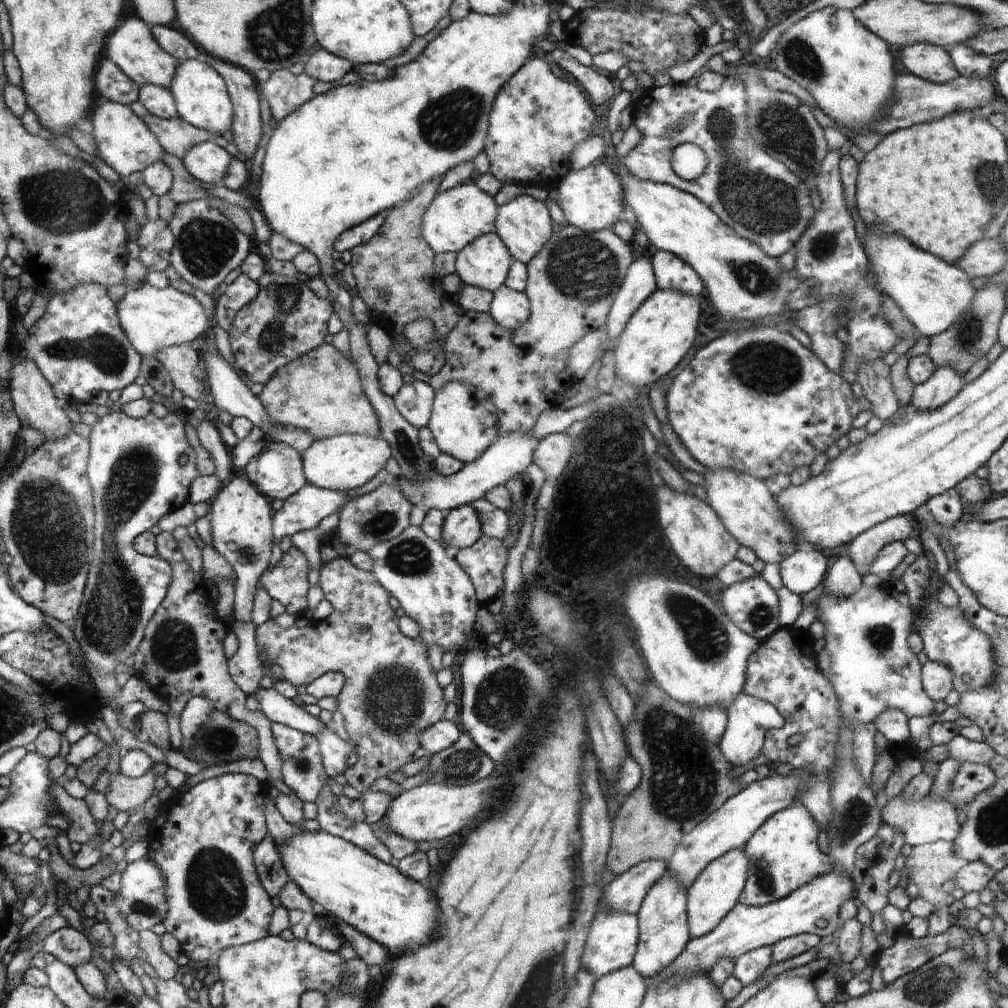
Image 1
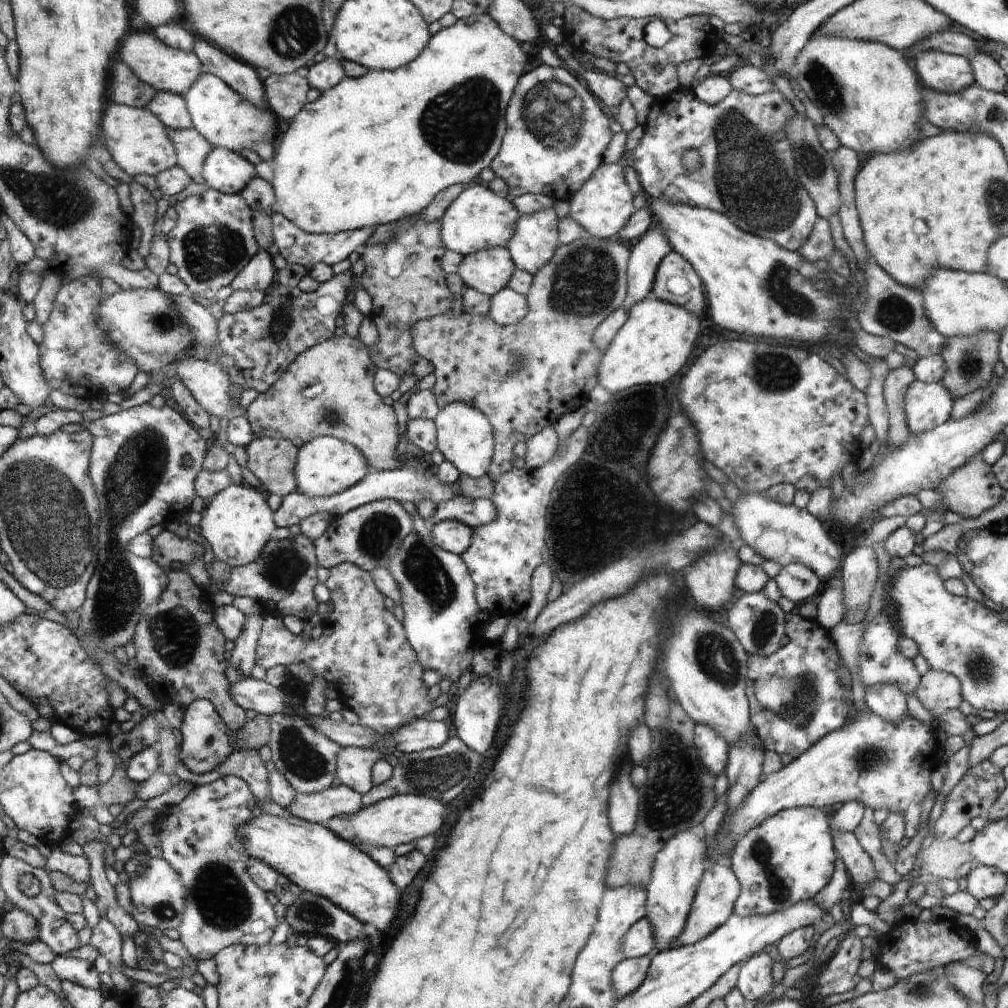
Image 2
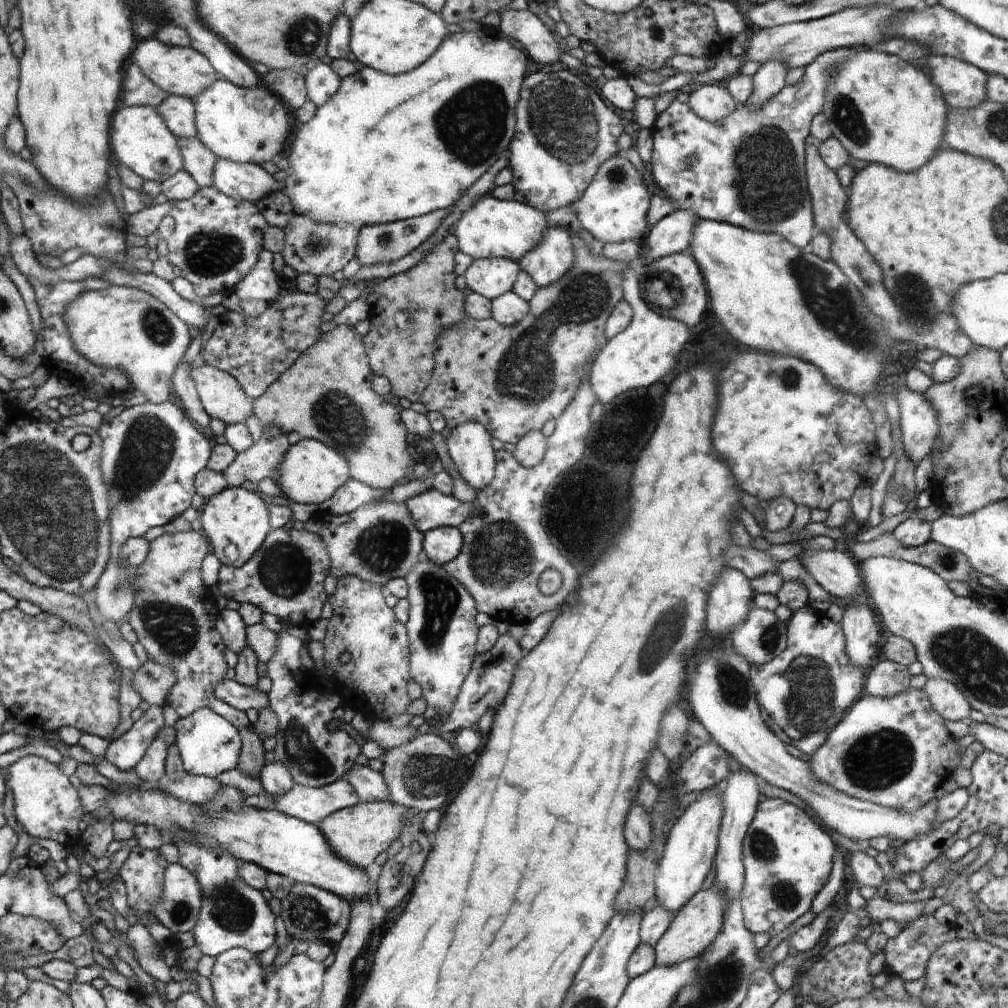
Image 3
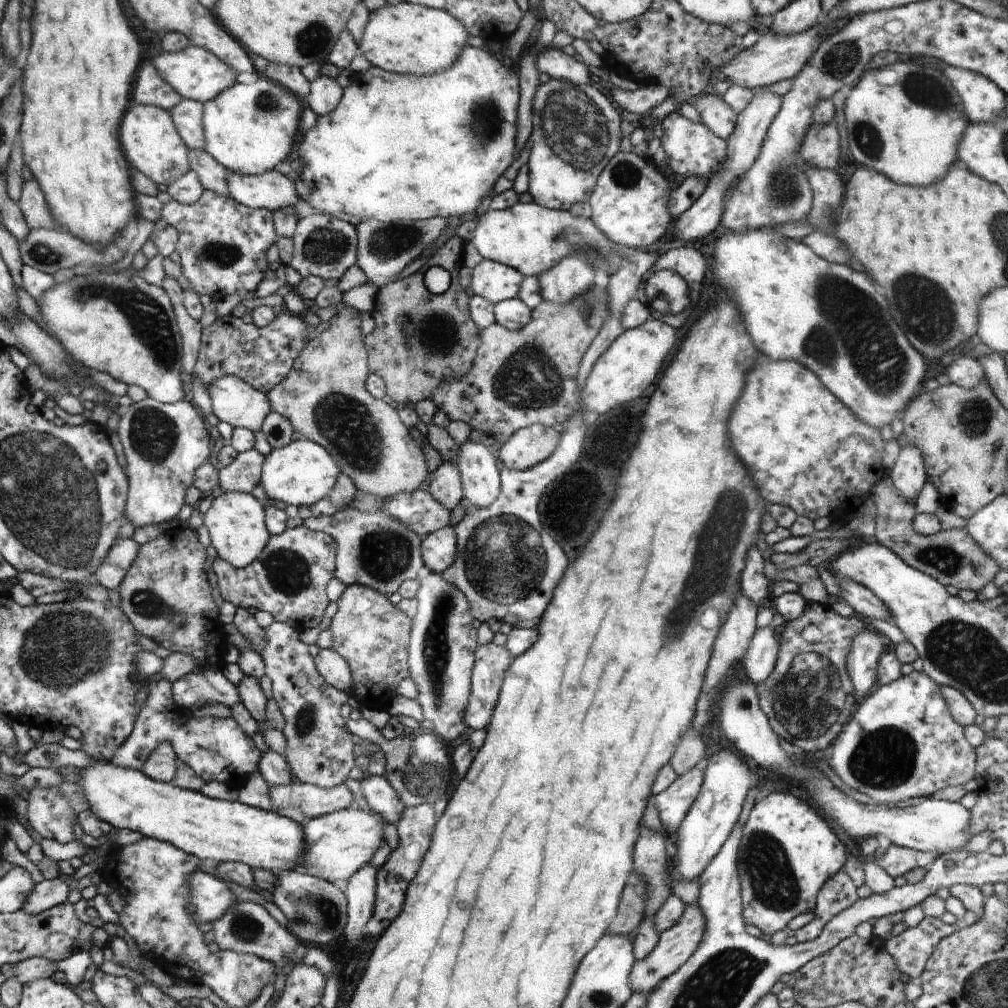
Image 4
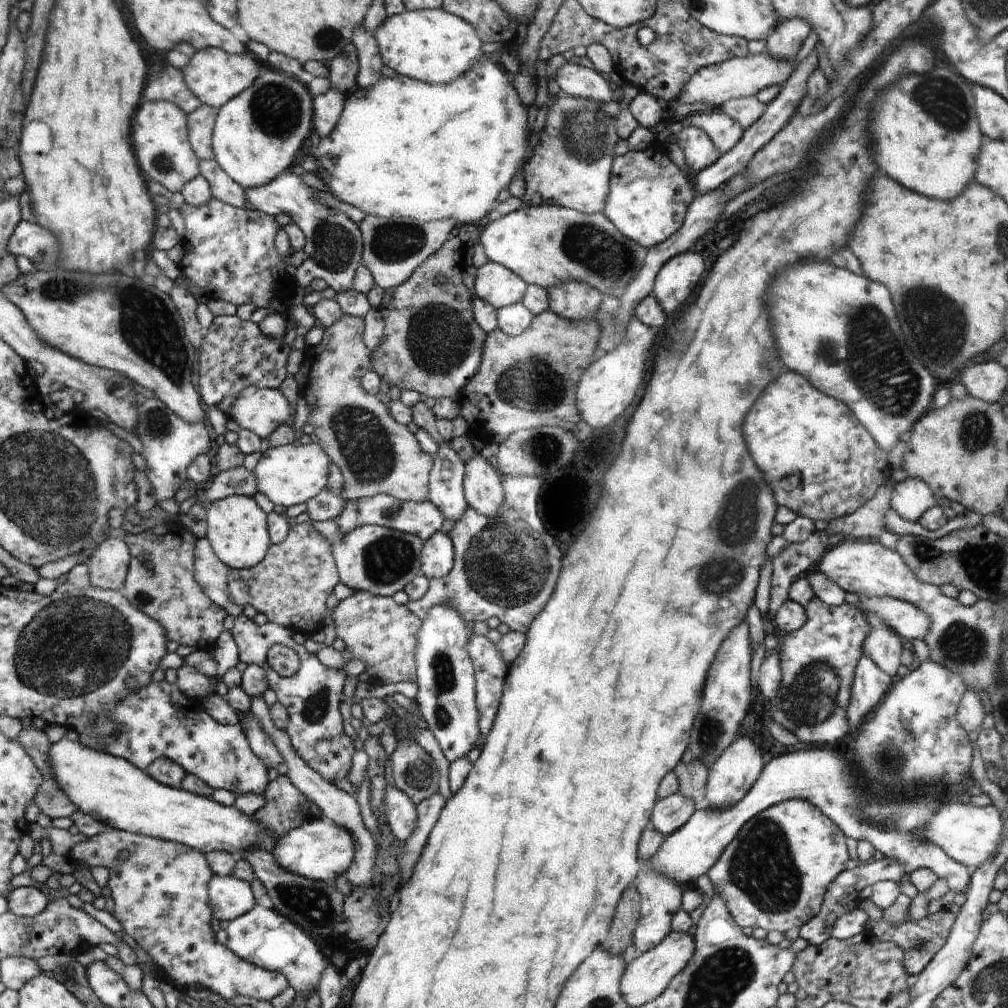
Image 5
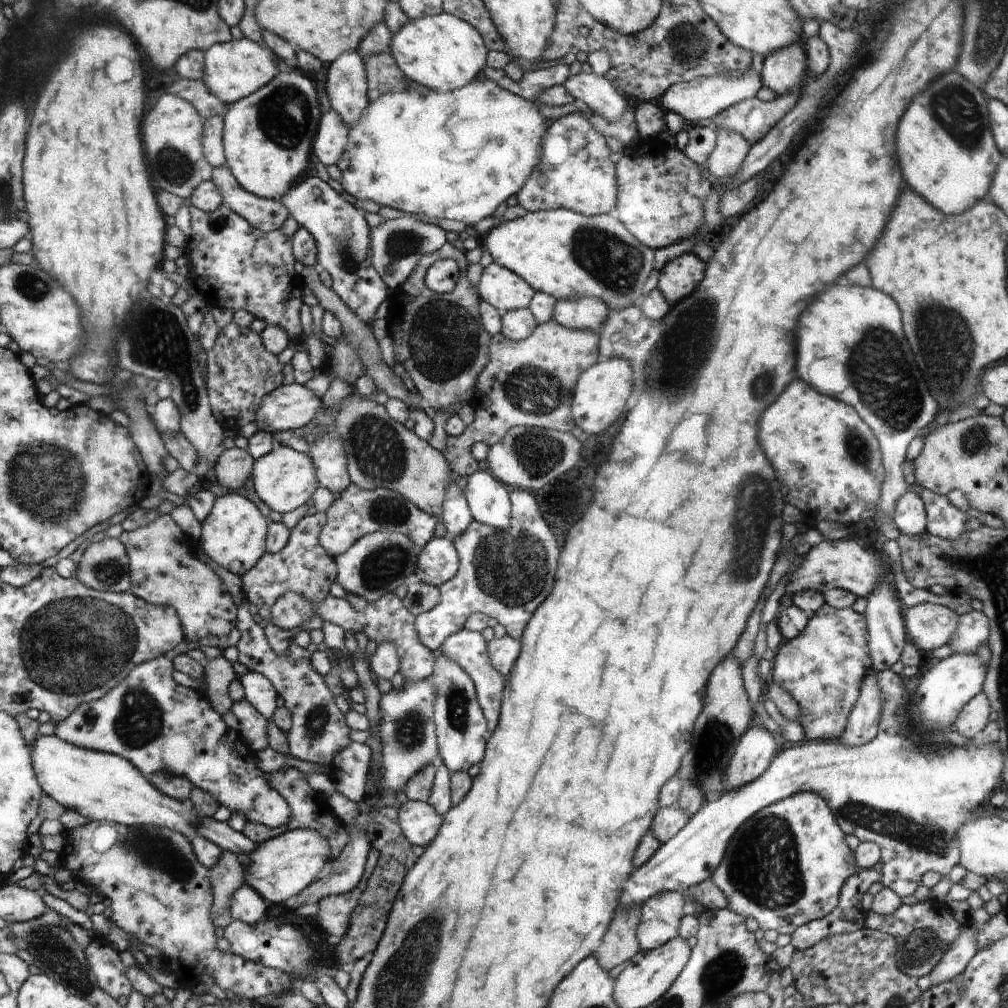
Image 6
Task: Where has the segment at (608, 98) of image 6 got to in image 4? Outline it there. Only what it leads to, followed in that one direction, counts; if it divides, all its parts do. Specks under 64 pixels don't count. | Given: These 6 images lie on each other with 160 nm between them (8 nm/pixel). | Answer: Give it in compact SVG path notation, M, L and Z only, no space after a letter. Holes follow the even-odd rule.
M549 48L544 54L538 54L537 67L539 72L545 72L552 79L569 80L574 84L588 84L590 73L587 65L562 50Z

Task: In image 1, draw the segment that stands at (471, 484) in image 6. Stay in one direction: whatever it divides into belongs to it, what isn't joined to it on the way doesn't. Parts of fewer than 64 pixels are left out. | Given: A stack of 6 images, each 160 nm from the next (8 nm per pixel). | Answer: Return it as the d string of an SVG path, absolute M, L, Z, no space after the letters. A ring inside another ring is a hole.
M452 380L442 390L435 391L427 428L430 428L440 453L450 454L466 465L484 454L499 436L498 420L498 410L480 388L468 382Z

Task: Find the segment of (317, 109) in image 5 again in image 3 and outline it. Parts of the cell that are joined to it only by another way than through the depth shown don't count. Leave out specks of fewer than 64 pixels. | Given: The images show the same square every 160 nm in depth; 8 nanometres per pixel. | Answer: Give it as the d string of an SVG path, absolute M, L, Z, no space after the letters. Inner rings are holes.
M315 62L310 65L308 75L305 76L305 85L309 100L319 107L336 94L341 85L341 78L329 64Z

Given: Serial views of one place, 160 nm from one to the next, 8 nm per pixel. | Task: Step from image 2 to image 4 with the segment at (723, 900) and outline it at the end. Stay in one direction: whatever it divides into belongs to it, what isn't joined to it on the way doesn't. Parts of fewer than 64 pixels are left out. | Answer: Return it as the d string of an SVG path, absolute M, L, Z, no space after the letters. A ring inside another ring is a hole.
M698 905L685 907L680 920L659 934L658 944L642 960L636 962L630 976L630 986L634 993L648 995L656 989L666 977L676 972L694 954L703 937L705 929L705 916Z

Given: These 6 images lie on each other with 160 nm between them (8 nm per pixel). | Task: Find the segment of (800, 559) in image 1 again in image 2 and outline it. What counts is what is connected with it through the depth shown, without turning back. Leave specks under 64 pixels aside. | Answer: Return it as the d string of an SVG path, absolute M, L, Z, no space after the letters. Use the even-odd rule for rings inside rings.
M800 563L783 566L774 580L781 596L790 599L796 606L804 604L806 598L814 596L819 589L822 589L822 580L817 574Z

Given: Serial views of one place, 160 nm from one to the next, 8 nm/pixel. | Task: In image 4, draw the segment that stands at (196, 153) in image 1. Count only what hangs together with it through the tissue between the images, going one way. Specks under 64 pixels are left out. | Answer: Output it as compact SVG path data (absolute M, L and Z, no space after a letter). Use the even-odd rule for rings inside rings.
M279 171L259 175L228 172L230 197L253 209L278 211L298 203L296 184Z

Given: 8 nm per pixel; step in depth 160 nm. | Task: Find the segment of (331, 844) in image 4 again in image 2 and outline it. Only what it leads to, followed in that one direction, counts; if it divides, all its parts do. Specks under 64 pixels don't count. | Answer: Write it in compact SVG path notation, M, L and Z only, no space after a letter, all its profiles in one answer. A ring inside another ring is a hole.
M394 795L381 801L370 803L355 813L336 815L325 824L333 833L350 844L358 846L366 853L370 847L394 849L400 844L417 841L426 835L433 835L434 830L442 826L446 808L437 798L422 795Z

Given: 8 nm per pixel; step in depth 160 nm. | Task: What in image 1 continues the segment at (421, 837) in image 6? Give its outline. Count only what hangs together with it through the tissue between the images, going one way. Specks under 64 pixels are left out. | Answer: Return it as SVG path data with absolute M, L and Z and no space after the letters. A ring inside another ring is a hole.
M328 728L315 736L321 747L321 757L324 761L325 771L330 777L342 780L345 770L353 760L354 750L352 744L344 741Z

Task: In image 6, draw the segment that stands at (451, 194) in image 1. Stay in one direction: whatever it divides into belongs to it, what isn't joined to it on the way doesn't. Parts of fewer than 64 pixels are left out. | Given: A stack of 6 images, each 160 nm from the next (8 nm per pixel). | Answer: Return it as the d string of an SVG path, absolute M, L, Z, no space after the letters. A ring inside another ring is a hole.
M565 208L527 212L522 218L494 226L478 241L492 255L494 263L517 273L533 285L537 293L546 293L555 299L599 298L617 311L634 305L642 294L642 286L648 280L650 270L654 268L655 250L642 244L613 214L587 217Z

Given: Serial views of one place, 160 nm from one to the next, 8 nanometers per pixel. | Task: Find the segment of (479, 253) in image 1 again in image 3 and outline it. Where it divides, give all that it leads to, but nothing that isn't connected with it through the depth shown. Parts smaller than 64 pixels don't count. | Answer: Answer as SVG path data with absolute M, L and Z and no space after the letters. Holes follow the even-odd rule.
M504 257L473 259L464 273L466 288L488 300L496 299L513 290L521 271L518 262Z

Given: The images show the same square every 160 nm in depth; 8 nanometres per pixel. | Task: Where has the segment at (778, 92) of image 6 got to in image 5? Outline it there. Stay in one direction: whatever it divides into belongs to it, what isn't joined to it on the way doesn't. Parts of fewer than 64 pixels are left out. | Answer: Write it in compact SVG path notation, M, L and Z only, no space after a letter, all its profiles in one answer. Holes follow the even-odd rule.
M785 19L769 34L765 52L778 60L794 59L801 50L802 43L808 38L812 26L802 19Z

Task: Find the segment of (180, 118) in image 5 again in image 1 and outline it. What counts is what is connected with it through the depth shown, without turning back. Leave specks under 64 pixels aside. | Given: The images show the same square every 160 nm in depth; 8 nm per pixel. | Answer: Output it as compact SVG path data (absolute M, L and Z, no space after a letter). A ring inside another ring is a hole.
M103 100L102 104L93 108L87 129L92 131L97 142L98 156L121 178L126 179L132 172L142 172L158 161L164 162L166 152L161 141L128 105Z

